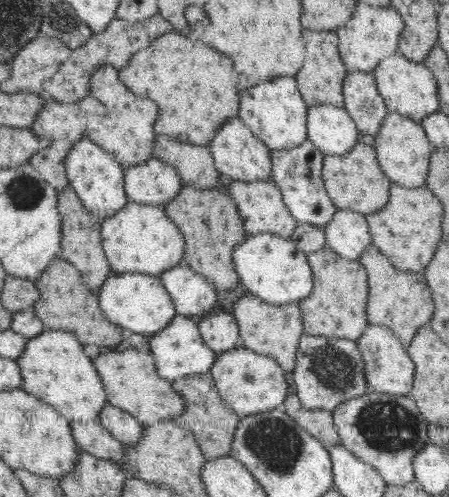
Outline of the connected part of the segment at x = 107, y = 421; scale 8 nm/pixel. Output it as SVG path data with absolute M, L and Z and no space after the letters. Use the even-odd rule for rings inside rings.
M108 404L99 413L98 423L121 443L136 443L144 434L144 426L128 414Z

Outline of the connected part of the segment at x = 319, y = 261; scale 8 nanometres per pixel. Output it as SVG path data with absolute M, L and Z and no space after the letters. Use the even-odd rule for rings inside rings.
M330 247L306 253L314 286L306 298L298 300L303 332L355 341L369 322L366 316L367 272L362 263L336 254Z

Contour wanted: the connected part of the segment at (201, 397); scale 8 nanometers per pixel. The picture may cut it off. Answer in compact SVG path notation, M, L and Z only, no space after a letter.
M210 373L206 376L194 374L183 377L172 383L172 386L176 388L184 401L182 418L186 422L185 429L192 434L206 461L231 456L231 440L234 439L235 428L239 426L240 419L223 404Z

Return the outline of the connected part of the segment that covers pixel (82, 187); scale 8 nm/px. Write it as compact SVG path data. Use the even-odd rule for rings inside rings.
M86 136L73 144L69 150L69 155L65 158L65 171L69 186L75 190L84 207L101 219L122 210L130 202L124 188L124 168L116 162L114 155L106 152Z

